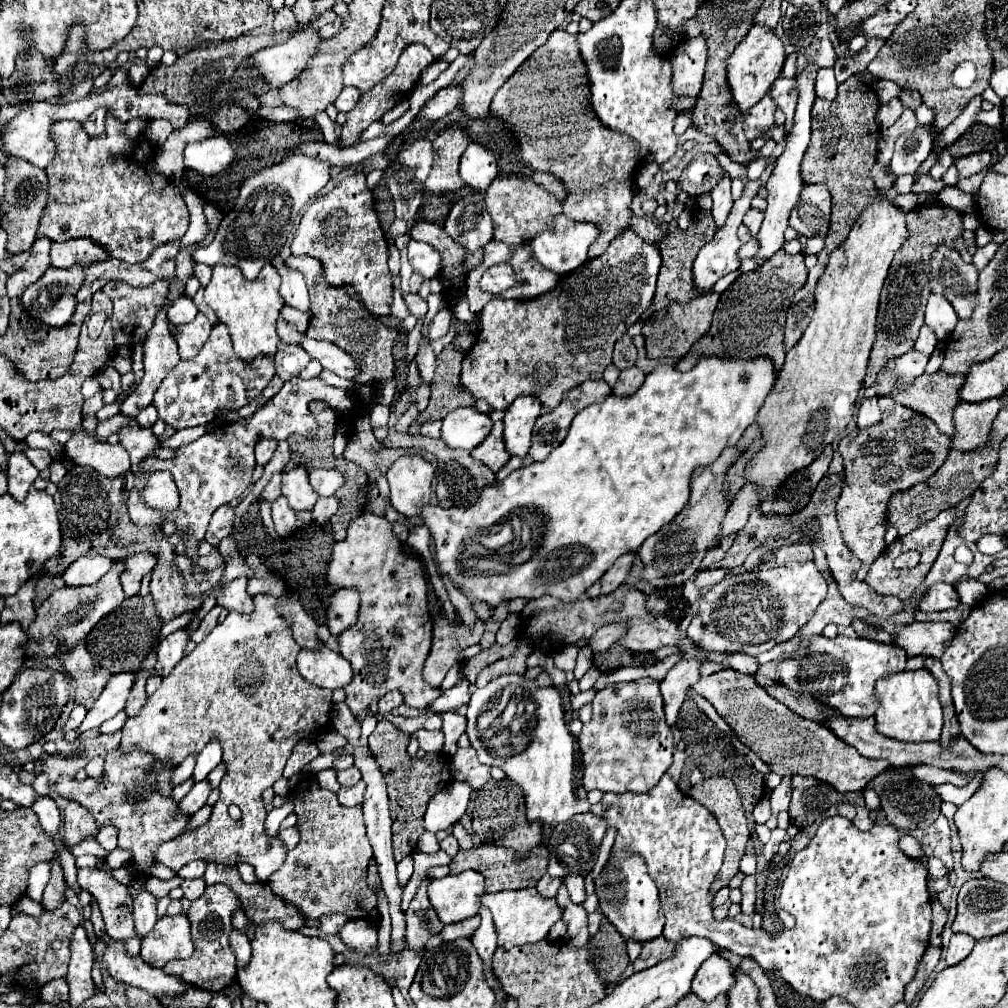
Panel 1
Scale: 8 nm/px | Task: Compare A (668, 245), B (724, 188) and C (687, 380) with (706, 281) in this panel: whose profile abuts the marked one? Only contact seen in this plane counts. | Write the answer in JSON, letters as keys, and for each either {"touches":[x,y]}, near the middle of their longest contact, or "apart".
{"A":{"touches":[695,259]},"B":{"touches":[727,215]},"C":"apart"}

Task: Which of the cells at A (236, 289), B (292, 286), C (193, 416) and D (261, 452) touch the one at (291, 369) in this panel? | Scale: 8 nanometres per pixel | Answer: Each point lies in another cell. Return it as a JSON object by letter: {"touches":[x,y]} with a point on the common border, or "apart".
{"A":{"touches":[278,350]},"B":"apart","C":{"touches":[274,366]},"D":"apart"}

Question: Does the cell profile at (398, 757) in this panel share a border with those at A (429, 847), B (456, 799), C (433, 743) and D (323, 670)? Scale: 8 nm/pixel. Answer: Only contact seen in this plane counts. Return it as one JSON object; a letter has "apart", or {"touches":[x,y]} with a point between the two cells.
{"A":{"touches":[418,840]},"B":{"touches":[428,802]},"C":{"touches":[430,752]},"D":"apart"}

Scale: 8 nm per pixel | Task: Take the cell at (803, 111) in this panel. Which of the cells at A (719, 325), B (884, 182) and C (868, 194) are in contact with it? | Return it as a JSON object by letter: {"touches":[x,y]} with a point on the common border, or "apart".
{"A":{"touches":[774,253]},"B":"apart","C":{"touches":[808,142]}}

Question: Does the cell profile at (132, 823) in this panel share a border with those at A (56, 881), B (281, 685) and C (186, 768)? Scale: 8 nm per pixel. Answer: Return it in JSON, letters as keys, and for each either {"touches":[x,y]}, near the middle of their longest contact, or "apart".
{"A":"apart","B":{"touches":[148,752]},"C":{"touches":[171,776]}}

